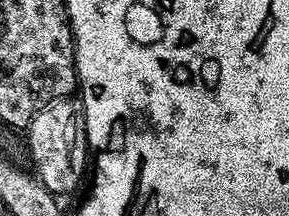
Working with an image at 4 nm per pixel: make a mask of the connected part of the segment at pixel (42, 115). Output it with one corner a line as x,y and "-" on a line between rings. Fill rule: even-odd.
78,96
62,97
37,111
37,115
25,130
25,136
31,161
35,164
34,176
39,178
48,191
62,195
73,192
82,181
84,184
85,174
89,169
89,146
83,103

